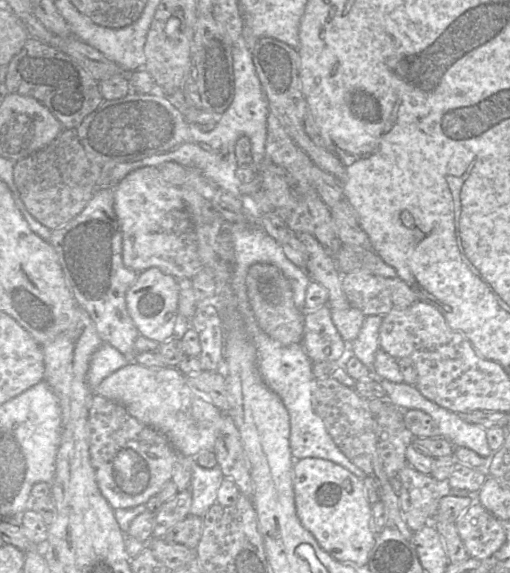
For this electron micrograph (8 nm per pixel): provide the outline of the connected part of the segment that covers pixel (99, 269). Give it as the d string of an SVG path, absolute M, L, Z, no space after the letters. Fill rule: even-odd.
M113 188L97 189L81 213L63 226L52 230L49 242L58 255L66 283L77 304L89 314L103 343L113 346L129 362L134 362L134 345L140 334L128 313L126 294L140 272L128 268L123 262L123 235L114 210Z

